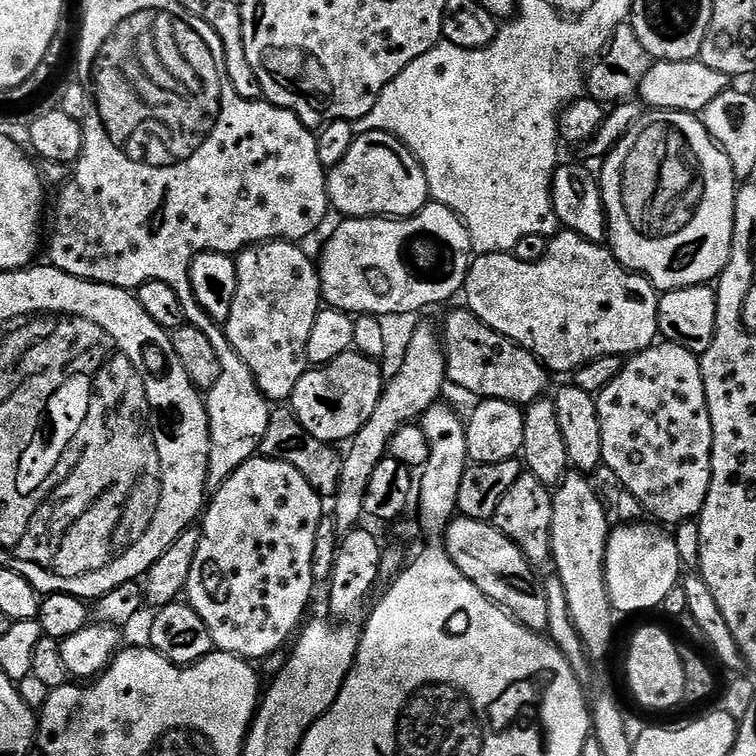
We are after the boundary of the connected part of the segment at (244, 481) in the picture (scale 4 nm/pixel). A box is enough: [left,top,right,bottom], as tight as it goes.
[186,455,326,662]

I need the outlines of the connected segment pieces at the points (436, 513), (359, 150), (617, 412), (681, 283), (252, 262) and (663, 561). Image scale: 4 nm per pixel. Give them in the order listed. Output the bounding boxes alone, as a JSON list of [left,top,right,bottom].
[[418,402,470,538],[327,132,429,218],[596,342,712,526],[599,111,738,293],[226,240,322,402],[604,523,684,614]]

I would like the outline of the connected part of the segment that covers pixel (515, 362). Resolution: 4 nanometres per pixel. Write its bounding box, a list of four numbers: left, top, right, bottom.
[442,308,549,406]

